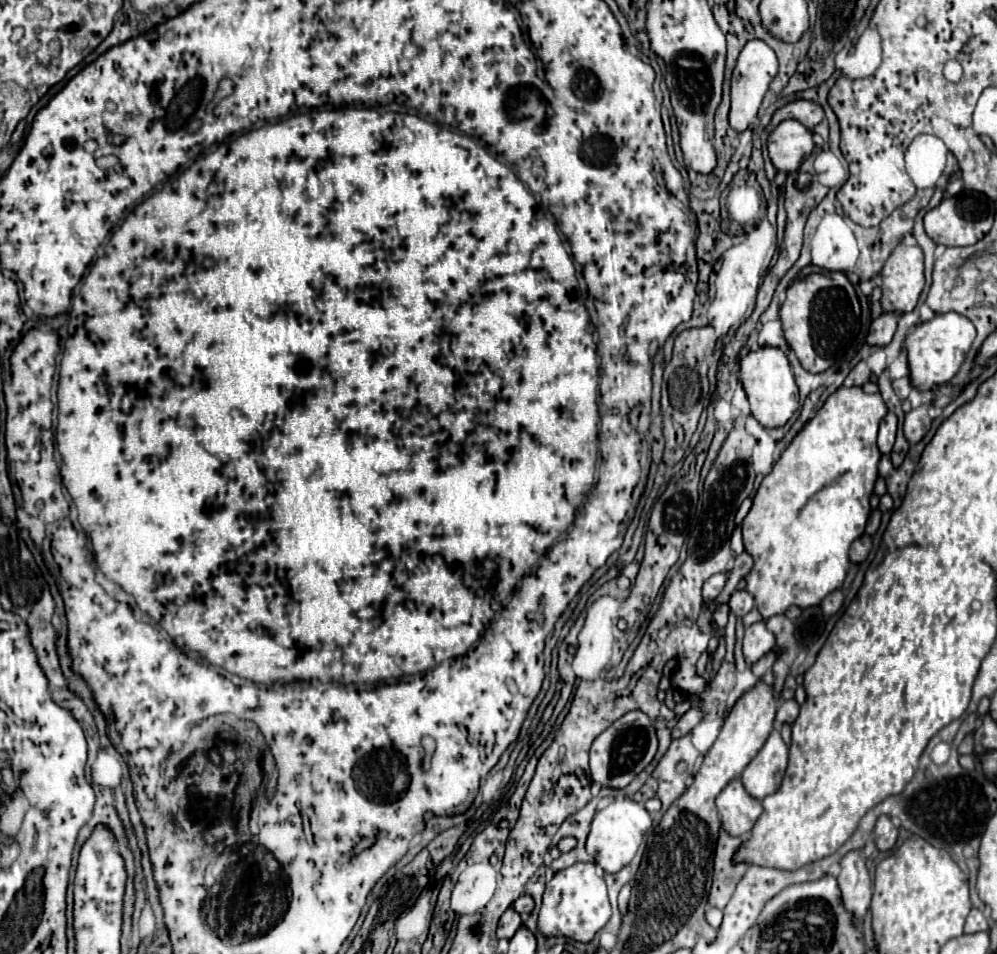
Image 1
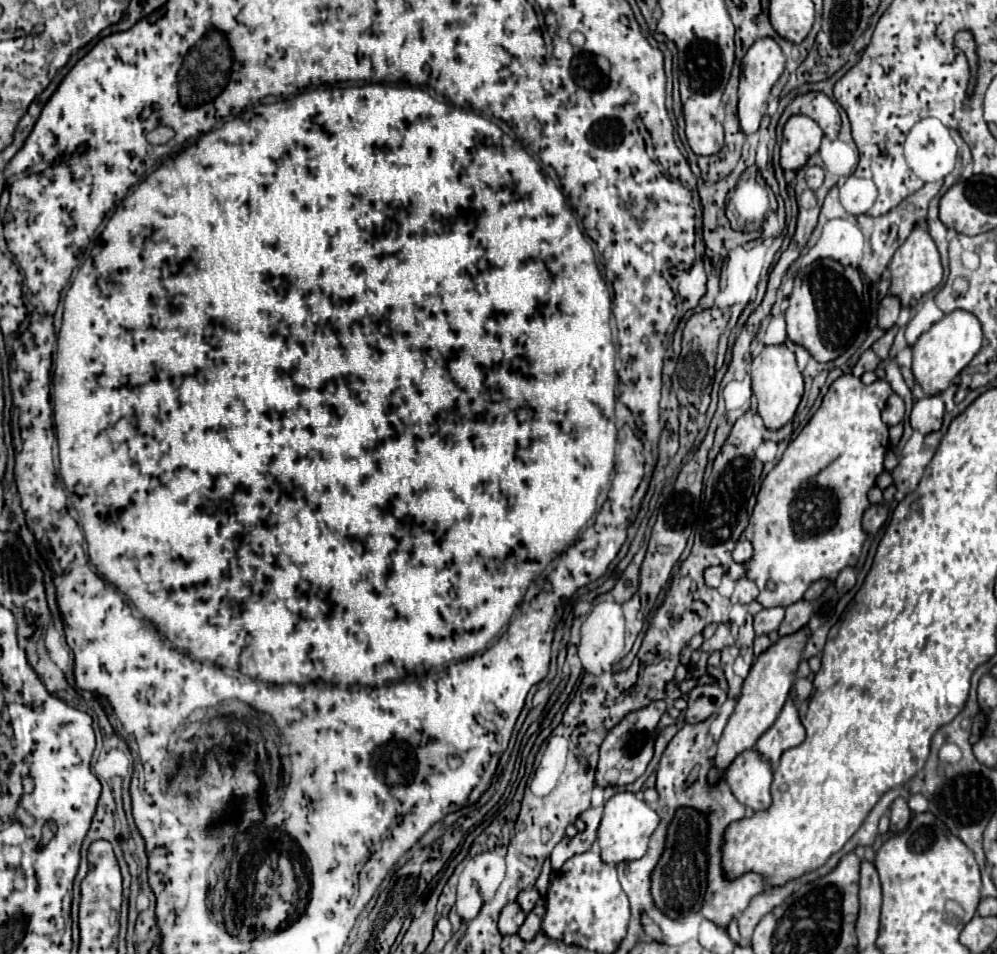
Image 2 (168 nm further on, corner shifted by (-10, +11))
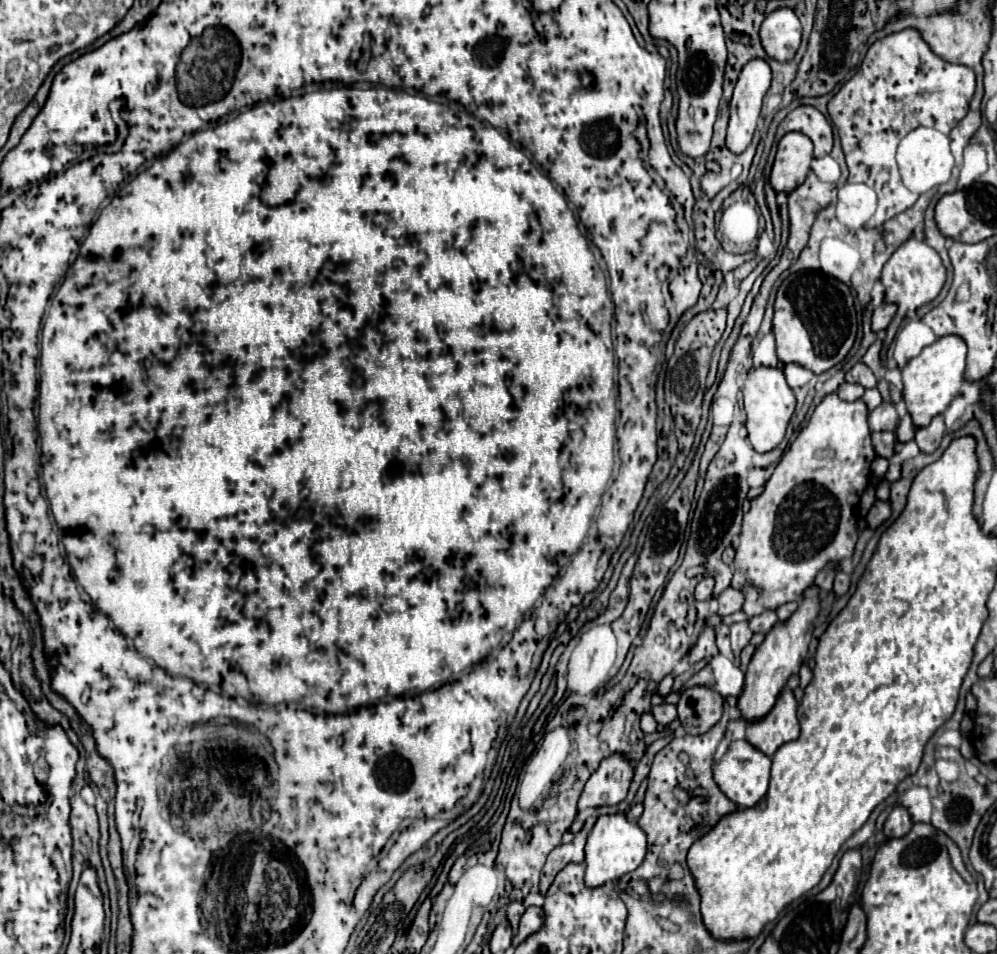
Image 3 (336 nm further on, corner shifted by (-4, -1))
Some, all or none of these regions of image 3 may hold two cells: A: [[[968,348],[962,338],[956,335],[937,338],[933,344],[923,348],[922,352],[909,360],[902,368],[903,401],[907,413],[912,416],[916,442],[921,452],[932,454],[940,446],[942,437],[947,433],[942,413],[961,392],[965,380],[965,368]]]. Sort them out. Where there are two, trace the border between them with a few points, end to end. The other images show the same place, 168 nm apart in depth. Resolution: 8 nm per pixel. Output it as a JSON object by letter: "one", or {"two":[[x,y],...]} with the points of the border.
{"A":{"two":[[941,415],[936,415],[928,425],[916,429]]}}

